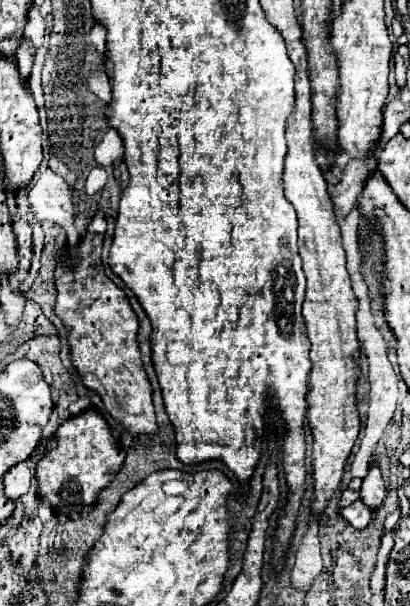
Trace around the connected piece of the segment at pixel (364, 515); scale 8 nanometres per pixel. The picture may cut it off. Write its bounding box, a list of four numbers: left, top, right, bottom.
[340,500,372,530]

